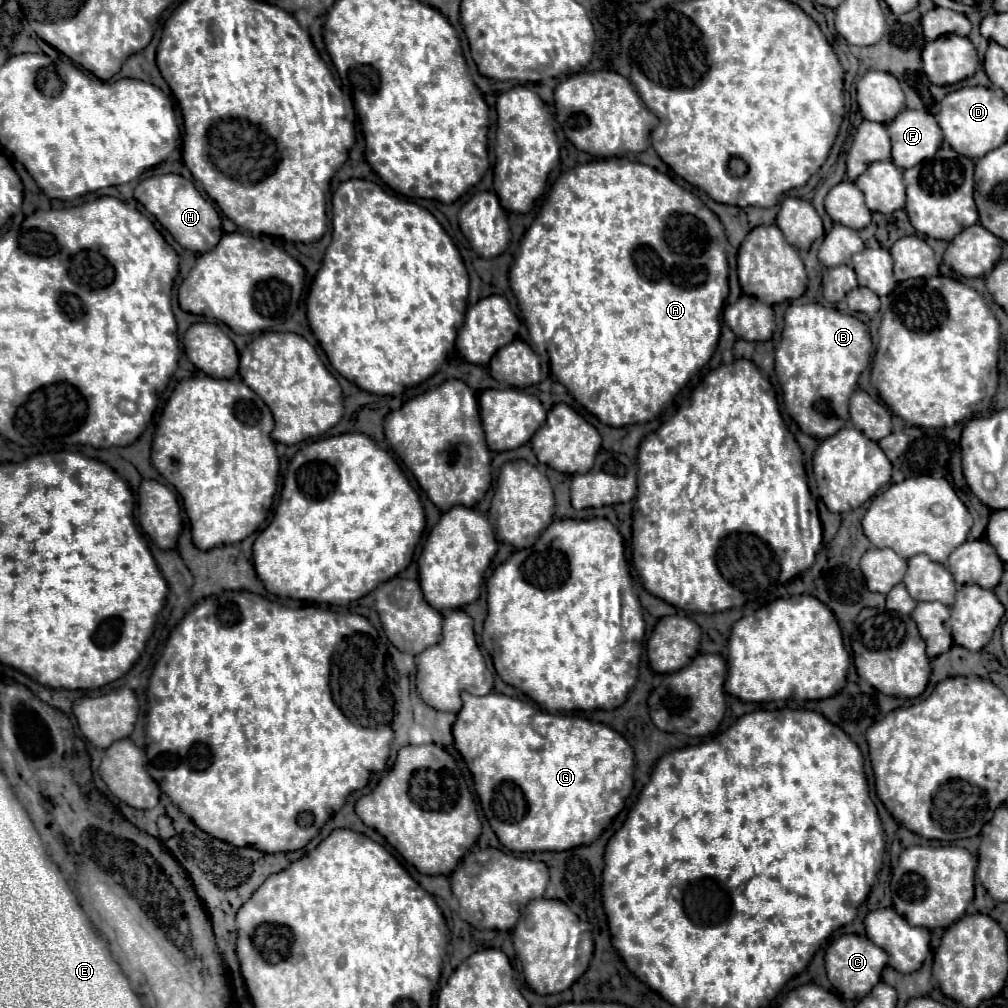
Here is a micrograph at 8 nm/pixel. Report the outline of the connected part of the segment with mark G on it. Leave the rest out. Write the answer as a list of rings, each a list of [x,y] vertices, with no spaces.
[[[464,692],[462,702],[464,702],[464,706],[458,712],[458,718],[456,718],[454,726],[452,726],[454,744],[456,744],[458,752],[462,754],[466,766],[470,768],[472,776],[474,776],[474,788],[476,788],[482,810],[484,810],[486,818],[488,818],[492,830],[496,832],[500,844],[506,846],[508,850],[512,850],[512,852],[564,852],[564,850],[572,850],[576,846],[592,844],[625,808],[625,803],[635,783],[635,755],[633,749],[630,748],[630,744],[616,730],[612,730],[610,726],[582,717],[575,717],[571,714],[551,714],[532,706],[532,704],[528,704],[528,702],[522,702],[518,698],[510,698],[510,696],[504,696],[504,694],[498,694],[498,692],[490,692],[486,696],[472,696],[472,694]]]

